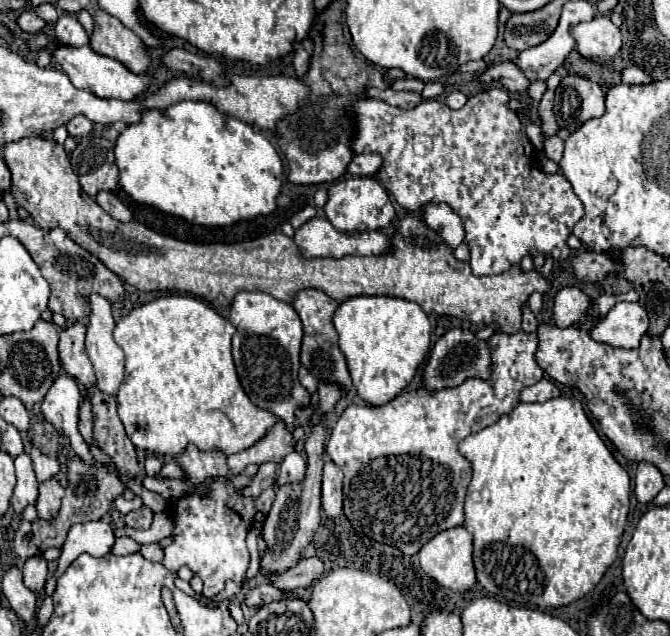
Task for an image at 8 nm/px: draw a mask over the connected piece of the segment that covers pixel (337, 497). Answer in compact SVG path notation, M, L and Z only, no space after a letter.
M326 460L322 474L322 508L328 518L338 518L342 514L342 470Z

